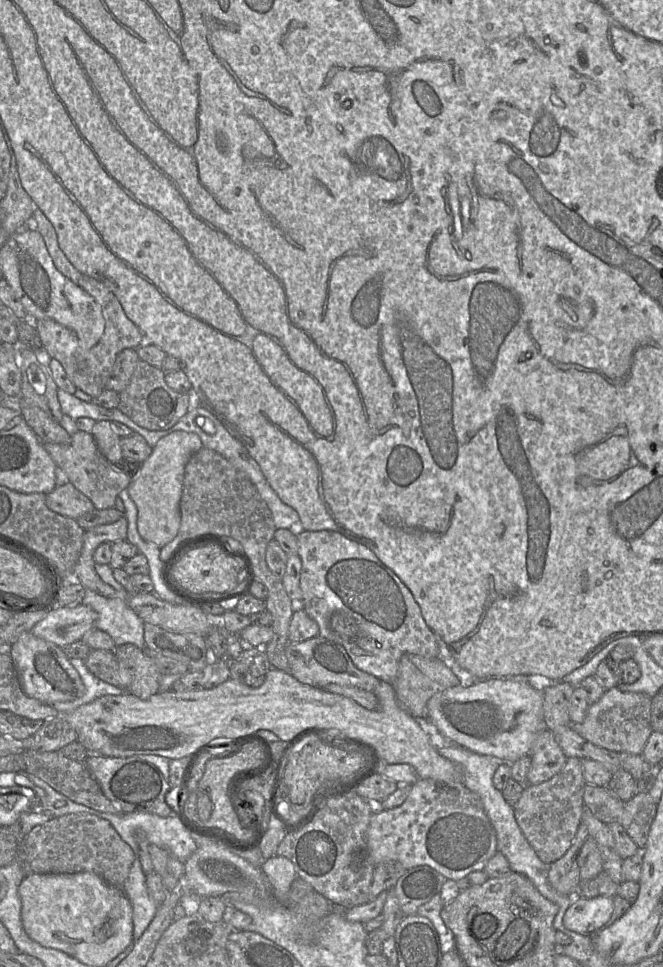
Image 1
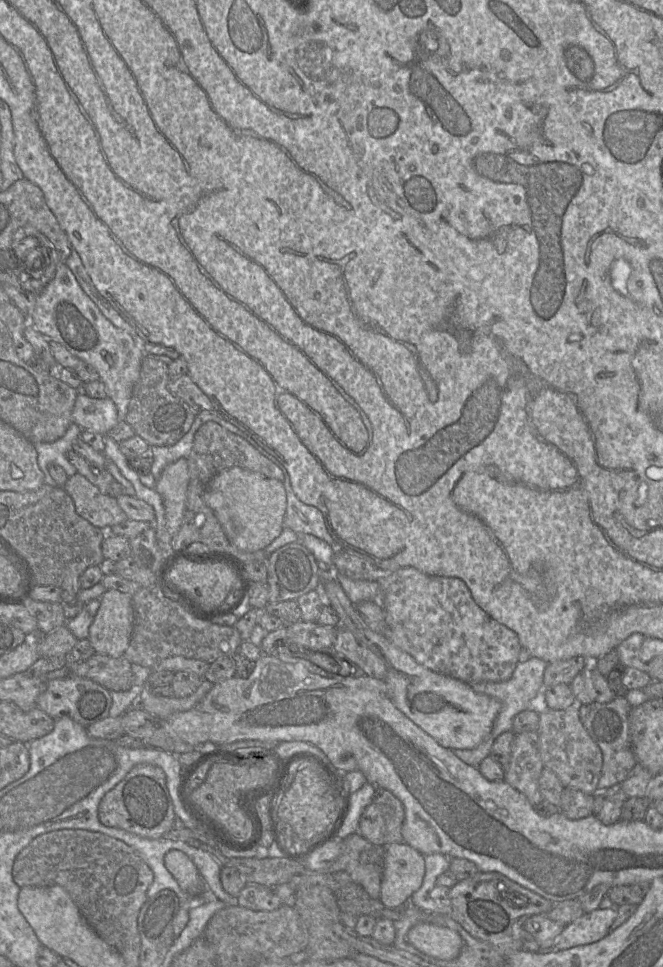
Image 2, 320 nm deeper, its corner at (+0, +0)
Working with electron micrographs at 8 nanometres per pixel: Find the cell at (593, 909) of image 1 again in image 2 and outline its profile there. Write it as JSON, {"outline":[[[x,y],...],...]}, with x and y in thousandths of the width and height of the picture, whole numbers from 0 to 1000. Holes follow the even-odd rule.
{"outline":[[[929,939],[899,940],[882,944],[858,957],[837,973],[842,982],[855,982],[869,978],[888,977],[913,970],[931,948]]]}

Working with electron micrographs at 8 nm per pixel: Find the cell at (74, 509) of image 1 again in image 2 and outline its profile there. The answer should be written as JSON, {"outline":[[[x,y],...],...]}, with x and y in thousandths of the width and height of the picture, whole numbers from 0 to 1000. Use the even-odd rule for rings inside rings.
{"outline":[[[125,491],[104,493],[95,506],[106,512],[118,533],[154,548],[193,538],[173,514],[154,511]]]}

